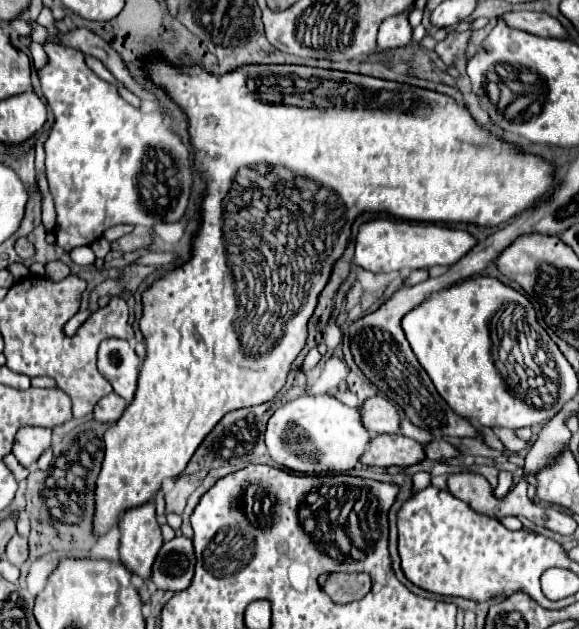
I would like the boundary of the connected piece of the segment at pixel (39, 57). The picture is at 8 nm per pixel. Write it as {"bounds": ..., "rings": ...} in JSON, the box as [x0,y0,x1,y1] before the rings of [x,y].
{"bounds":[30,42,48,70],"rings":[[[32,42],[30,52],[32,52],[32,62],[34,62],[34,68],[36,68],[36,70],[44,68],[44,66],[46,66],[46,60],[48,60],[48,56],[46,56],[44,48],[42,48],[38,42]]]}

